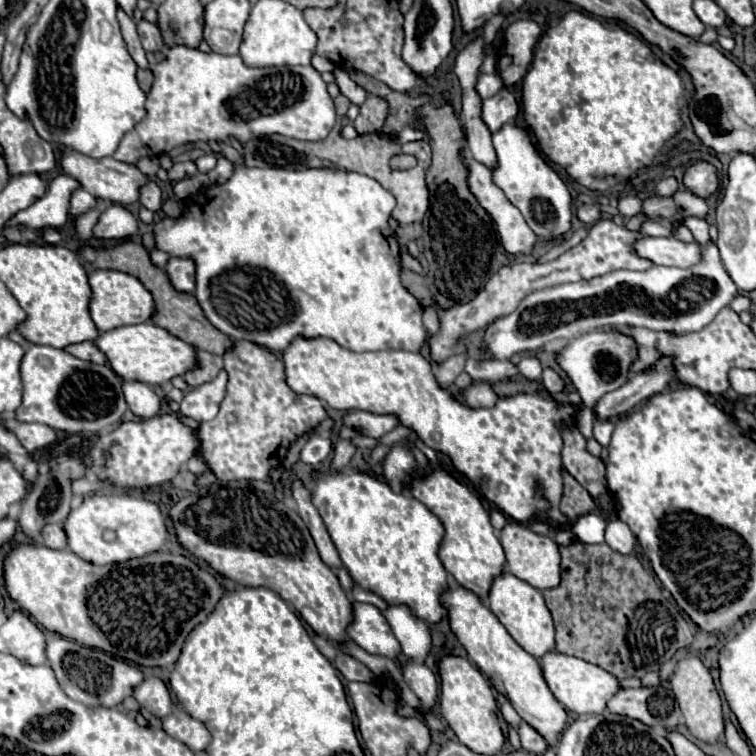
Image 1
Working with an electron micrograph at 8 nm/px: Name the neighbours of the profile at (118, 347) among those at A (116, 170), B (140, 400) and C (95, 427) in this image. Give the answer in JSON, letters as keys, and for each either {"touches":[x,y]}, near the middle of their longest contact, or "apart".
{"A":"apart","B":{"touches":[142,382]},"C":{"touches":[115,372]}}

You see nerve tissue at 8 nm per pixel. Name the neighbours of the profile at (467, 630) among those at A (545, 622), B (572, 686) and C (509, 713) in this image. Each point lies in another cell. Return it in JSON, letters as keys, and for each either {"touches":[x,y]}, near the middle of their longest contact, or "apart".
{"A":{"touches":[510,634]},"B":{"touches":[550,688]},"C":{"touches":[515,710]}}

